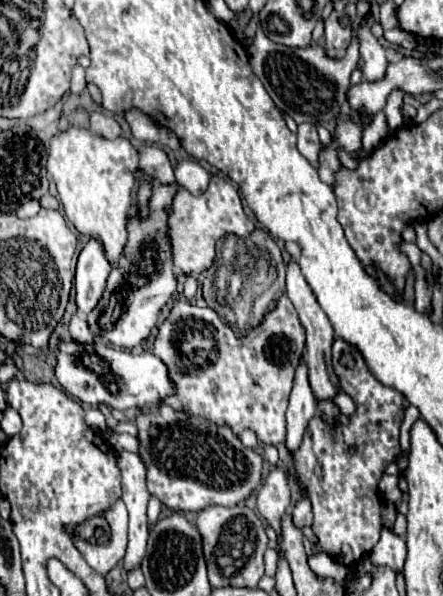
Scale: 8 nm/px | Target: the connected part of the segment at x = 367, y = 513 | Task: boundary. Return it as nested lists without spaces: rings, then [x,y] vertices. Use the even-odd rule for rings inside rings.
[[[336,339],[332,345],[332,367],[340,379],[340,391],[348,393],[356,403],[350,425],[310,425],[300,447],[292,451],[292,459],[298,487],[312,503],[312,529],[318,537],[312,551],[326,553],[336,563],[350,567],[370,553],[384,527],[378,483],[386,467],[400,457],[398,437],[404,419],[404,395],[382,385],[368,369],[360,351],[344,339]],[[344,351],[354,355],[354,369],[340,365],[340,355]]]

